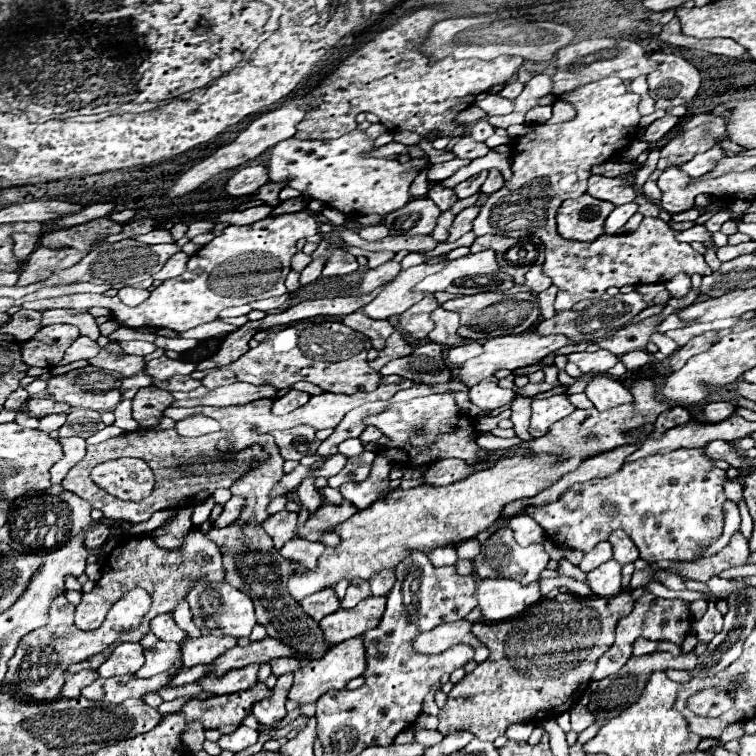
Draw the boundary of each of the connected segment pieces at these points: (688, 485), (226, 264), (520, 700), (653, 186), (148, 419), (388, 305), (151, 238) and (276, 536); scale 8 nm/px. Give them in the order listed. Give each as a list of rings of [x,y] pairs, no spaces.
[[[677,449],[667,455],[653,455],[633,463],[625,463],[617,473],[599,481],[573,485],[555,503],[549,503],[545,507],[527,507],[525,513],[545,529],[551,541],[569,545],[583,553],[591,551],[599,541],[607,541],[607,537],[615,529],[621,529],[633,539],[641,553],[641,559],[645,559],[647,563],[655,563],[661,559],[693,561],[697,553],[705,545],[715,541],[723,531],[723,503],[727,499],[723,493],[725,477],[725,471],[713,467],[713,461],[705,457],[701,449]]]
[[[309,211],[267,217],[251,225],[243,227],[225,227],[223,235],[215,237],[209,245],[201,247],[195,255],[191,255],[187,269],[183,275],[167,279],[159,287],[151,291],[151,297],[137,307],[123,305],[119,297],[107,295],[63,295],[41,299],[33,303],[23,303],[27,309],[87,309],[87,307],[105,307],[111,311],[111,317],[123,327],[149,327],[149,329],[173,329],[177,333],[189,331],[197,325],[211,323],[219,317],[219,313],[227,307],[247,305],[265,297],[279,297],[287,293],[285,279],[291,271],[291,257],[297,251],[297,241],[307,239],[317,233],[315,215]]]
[[[621,591],[613,597],[579,597],[573,593],[559,593],[555,599],[541,599],[529,611],[513,617],[511,621],[501,621],[499,625],[473,623],[471,633],[487,645],[489,657],[453,685],[447,695],[445,709],[439,711],[437,731],[441,735],[449,735],[451,731],[465,729],[481,741],[495,741],[497,737],[505,735],[507,727],[513,723],[557,719],[581,699],[591,681],[597,659],[613,645],[615,625],[619,617],[629,615],[631,609],[633,599],[627,591]]]
[[[655,173],[655,175],[653,175],[653,177],[651,177],[651,179],[649,179],[649,181],[647,181],[645,185],[643,185],[643,195],[645,195],[647,199],[655,201],[655,203],[659,201],[659,189],[657,189],[657,177],[659,177],[659,175]]]
[[[151,387],[151,389],[141,389],[133,397],[133,419],[139,423],[141,429],[155,425],[161,421],[163,411],[173,403],[171,393]]]
[[[445,261],[439,263],[439,265],[425,265],[425,263],[423,263],[423,265],[409,267],[407,271],[401,271],[395,281],[391,281],[369,305],[363,307],[363,313],[365,313],[367,317],[371,317],[371,319],[389,319],[391,315],[401,315],[401,313],[407,311],[411,305],[415,305],[421,297],[425,297],[425,293],[415,293],[413,287],[415,287],[423,277],[427,277],[427,275],[431,275],[431,273],[437,273],[443,265],[445,265]]]
[[[153,229],[153,231],[149,231],[149,233],[145,233],[145,235],[137,235],[137,237],[133,237],[135,241],[141,241],[141,243],[147,243],[147,245],[157,245],[157,243],[171,243],[173,239],[171,239],[171,235],[169,235],[169,231],[165,231],[165,229]]]
[[[279,511],[275,515],[271,515],[265,523],[263,529],[267,531],[267,535],[273,539],[275,549],[281,549],[285,545],[285,541],[289,541],[293,537],[297,525],[297,513],[291,511]]]

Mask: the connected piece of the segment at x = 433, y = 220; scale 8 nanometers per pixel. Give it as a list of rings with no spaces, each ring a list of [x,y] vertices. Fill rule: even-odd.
[[[423,197],[385,215],[383,225],[389,229],[389,235],[429,235],[435,229],[439,215],[439,207],[429,197]]]

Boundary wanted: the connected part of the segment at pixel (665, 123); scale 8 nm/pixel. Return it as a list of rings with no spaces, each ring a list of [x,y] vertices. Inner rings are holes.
[[[665,115],[665,117],[657,119],[657,121],[653,121],[653,123],[645,129],[645,141],[649,141],[649,143],[659,141],[659,139],[661,139],[665,133],[669,133],[679,121],[681,121],[681,119],[679,119],[679,117],[673,117],[673,115]]]

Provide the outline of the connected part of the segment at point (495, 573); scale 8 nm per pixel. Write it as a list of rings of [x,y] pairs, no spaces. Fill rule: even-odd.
[[[501,527],[497,529],[483,545],[481,545],[481,553],[473,559],[473,567],[475,573],[485,579],[485,577],[505,577],[505,579],[515,579],[521,585],[529,585],[533,581],[539,581],[541,571],[547,567],[549,563],[549,555],[545,553],[541,543],[531,543],[527,547],[519,545],[513,539],[513,531],[509,527]]]

